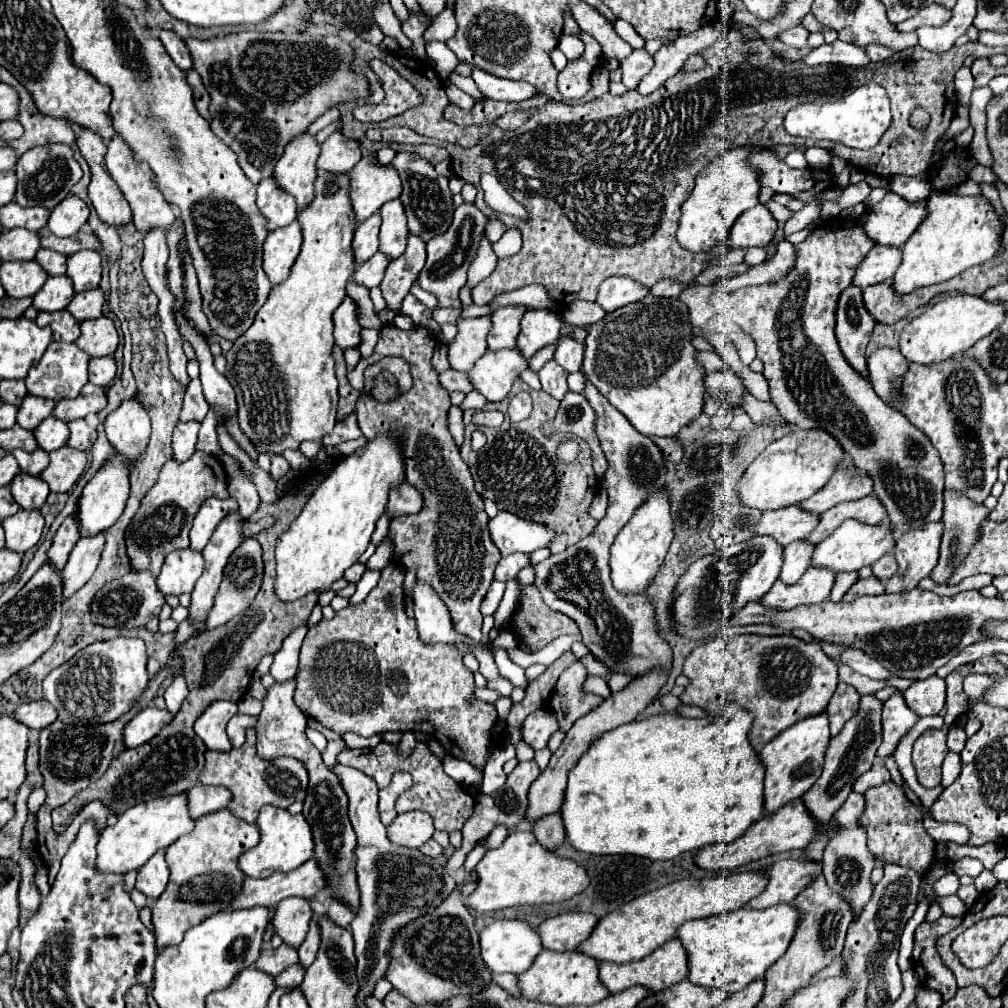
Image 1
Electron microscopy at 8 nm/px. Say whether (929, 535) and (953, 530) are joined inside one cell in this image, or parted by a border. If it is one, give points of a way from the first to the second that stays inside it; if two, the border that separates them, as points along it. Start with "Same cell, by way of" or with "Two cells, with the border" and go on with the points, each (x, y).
Two cells, with the border (931, 576), (934, 567), (938, 564), (939, 561), (939, 548), (941, 538), (943, 535), (943, 523), (941, 522)

